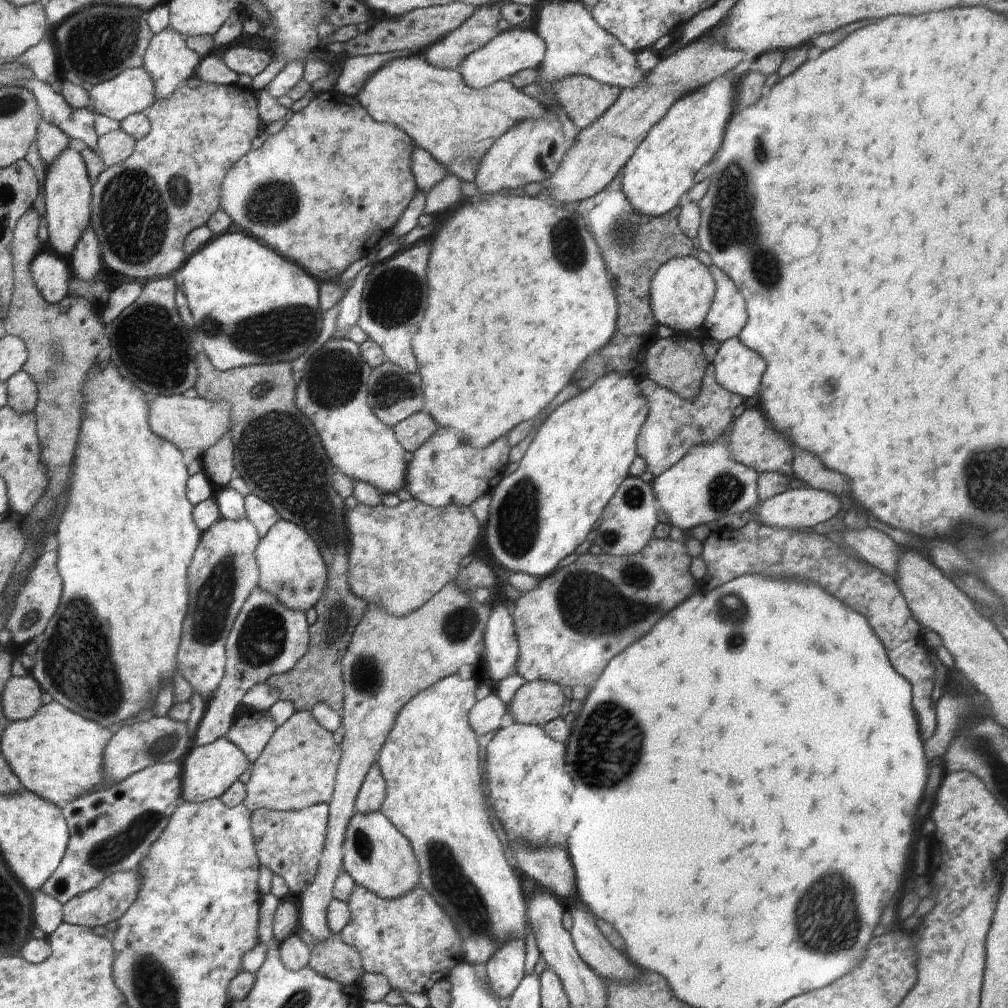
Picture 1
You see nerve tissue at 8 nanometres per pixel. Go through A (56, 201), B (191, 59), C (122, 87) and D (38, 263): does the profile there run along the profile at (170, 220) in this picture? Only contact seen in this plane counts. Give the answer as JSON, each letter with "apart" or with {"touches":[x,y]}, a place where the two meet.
{"A":{"touches":[90,201]},"B":{"touches":[167,95]},"C":{"touches":[150,107]},"D":"apart"}

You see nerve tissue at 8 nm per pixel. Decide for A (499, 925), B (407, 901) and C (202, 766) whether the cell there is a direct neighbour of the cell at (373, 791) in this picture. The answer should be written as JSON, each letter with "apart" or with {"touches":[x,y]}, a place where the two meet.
{"A":{"touches":[384,782]},"B":"apart","C":"apart"}

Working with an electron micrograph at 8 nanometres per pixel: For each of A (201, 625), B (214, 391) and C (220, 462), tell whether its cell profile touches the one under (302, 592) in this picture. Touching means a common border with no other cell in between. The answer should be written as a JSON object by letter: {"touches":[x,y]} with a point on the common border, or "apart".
{"A":{"touches":[256,562]},"B":{"touches":[317,549]},"C":"apart"}

